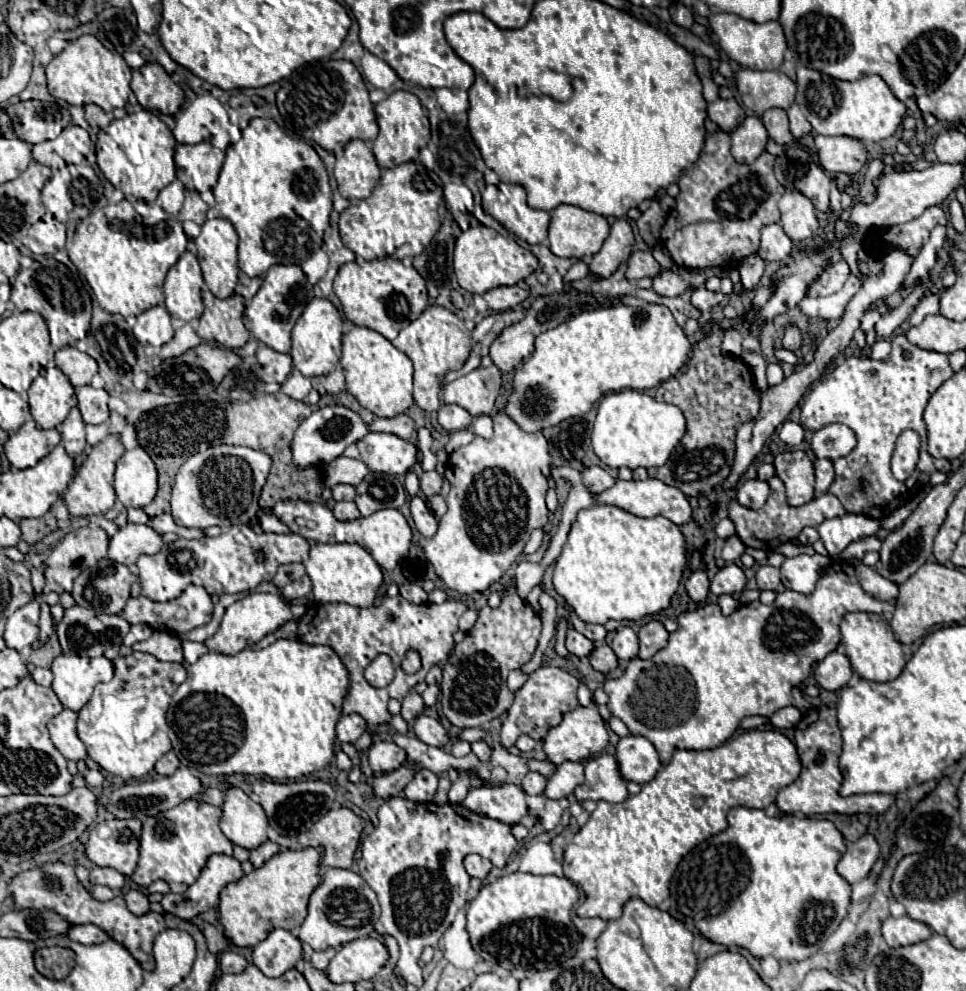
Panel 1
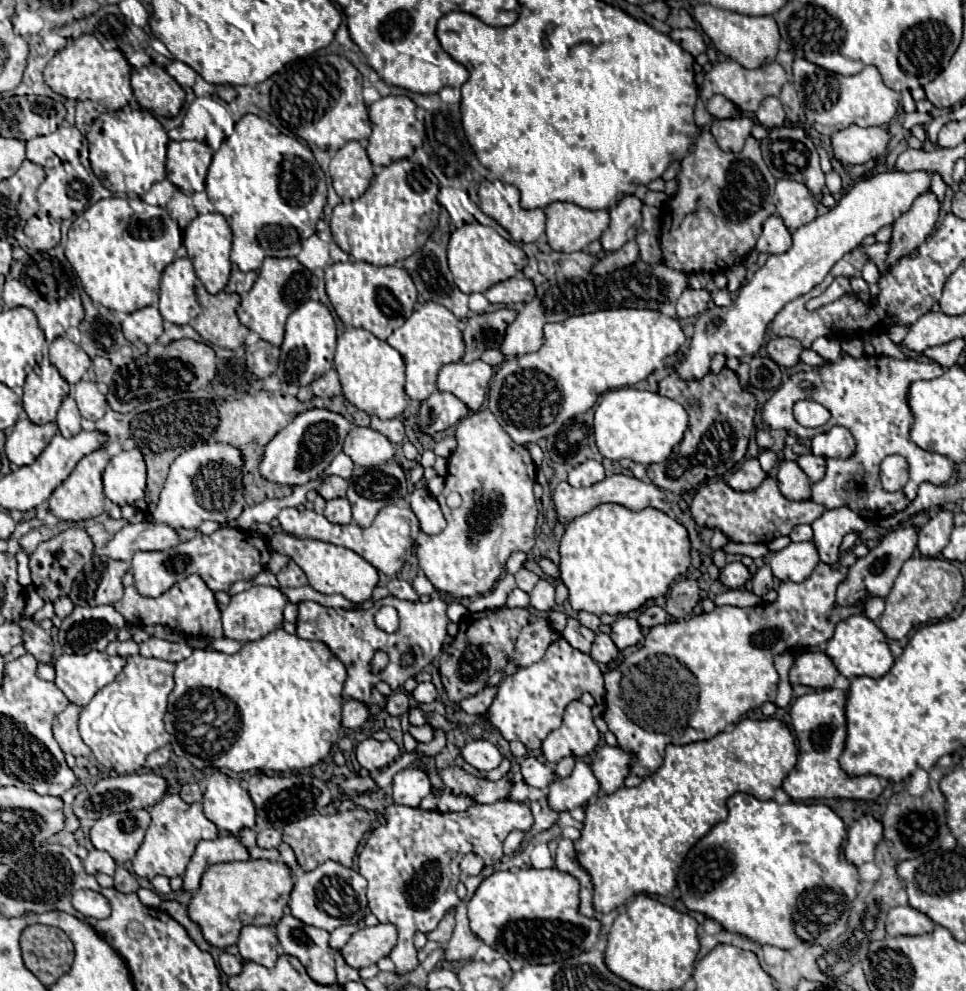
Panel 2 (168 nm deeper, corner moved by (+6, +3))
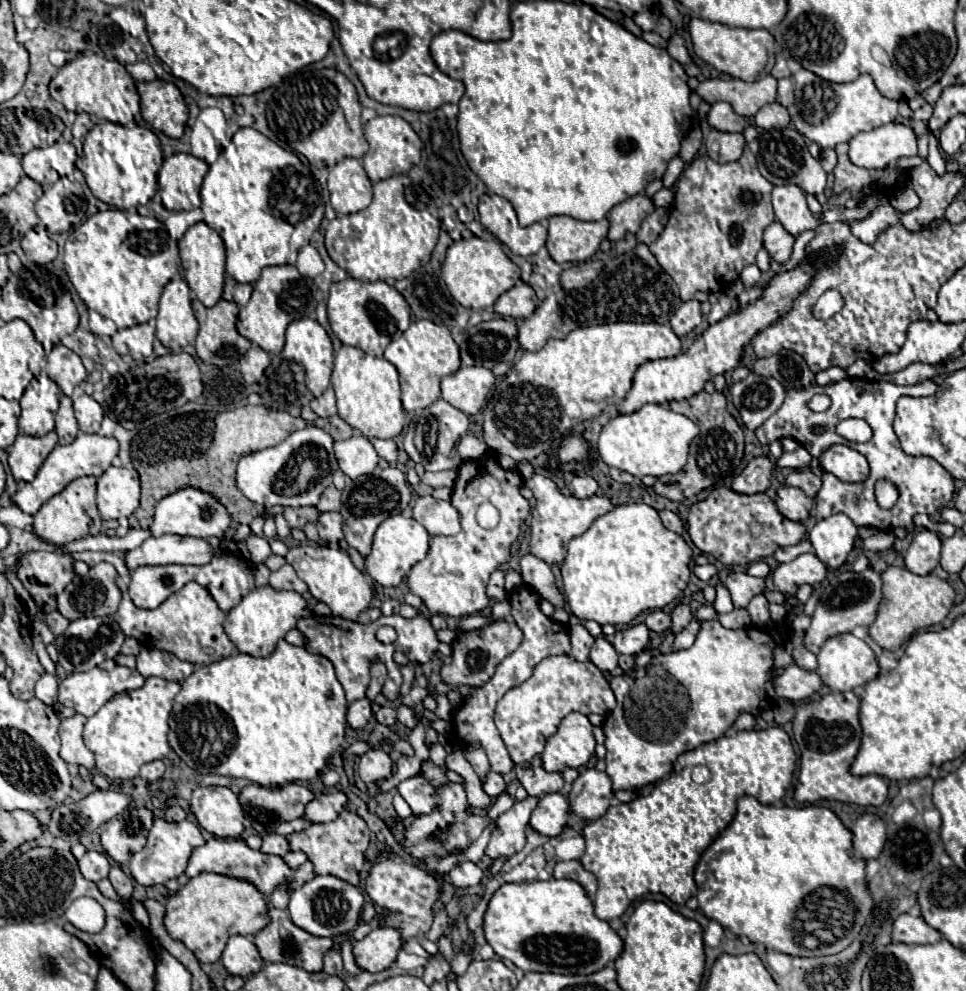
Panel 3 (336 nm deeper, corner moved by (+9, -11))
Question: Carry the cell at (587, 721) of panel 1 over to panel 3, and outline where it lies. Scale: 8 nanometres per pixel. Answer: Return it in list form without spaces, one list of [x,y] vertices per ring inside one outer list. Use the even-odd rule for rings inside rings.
[[[567,714],[557,732],[547,738],[541,754],[547,772],[563,772],[565,768],[579,768],[589,762],[595,752],[593,724],[585,714]]]

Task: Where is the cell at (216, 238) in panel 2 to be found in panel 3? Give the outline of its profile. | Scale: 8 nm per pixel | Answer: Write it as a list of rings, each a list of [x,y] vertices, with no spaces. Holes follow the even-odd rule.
[[[197,222],[189,226],[185,236],[179,240],[179,256],[181,256],[181,266],[185,270],[185,280],[191,286],[191,290],[205,306],[215,306],[223,294],[225,275],[229,275],[225,270],[226,250],[221,236],[205,222]]]

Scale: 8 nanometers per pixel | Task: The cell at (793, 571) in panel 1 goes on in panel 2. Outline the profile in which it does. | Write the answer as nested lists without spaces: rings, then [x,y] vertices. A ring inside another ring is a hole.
[[[792,542],[770,556],[770,568],[778,580],[804,582],[818,566],[818,550],[812,542]]]

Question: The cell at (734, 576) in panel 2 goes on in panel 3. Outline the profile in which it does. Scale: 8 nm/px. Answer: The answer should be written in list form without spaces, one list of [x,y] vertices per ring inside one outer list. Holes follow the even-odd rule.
[[[731,572],[725,580],[735,608],[747,608],[749,600],[765,592],[765,578],[753,578],[747,572]]]

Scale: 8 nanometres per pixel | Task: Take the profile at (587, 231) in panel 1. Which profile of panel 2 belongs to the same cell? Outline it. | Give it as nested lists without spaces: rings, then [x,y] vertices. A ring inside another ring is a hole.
[[[552,202],[544,214],[548,244],[556,252],[584,250],[608,228],[606,210],[584,210],[572,202]]]

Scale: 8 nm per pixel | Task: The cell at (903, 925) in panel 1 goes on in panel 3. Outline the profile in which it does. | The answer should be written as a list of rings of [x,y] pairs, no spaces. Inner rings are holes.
[[[901,914],[893,924],[893,942],[903,944],[935,944],[941,940],[941,934],[931,928],[921,916]]]

